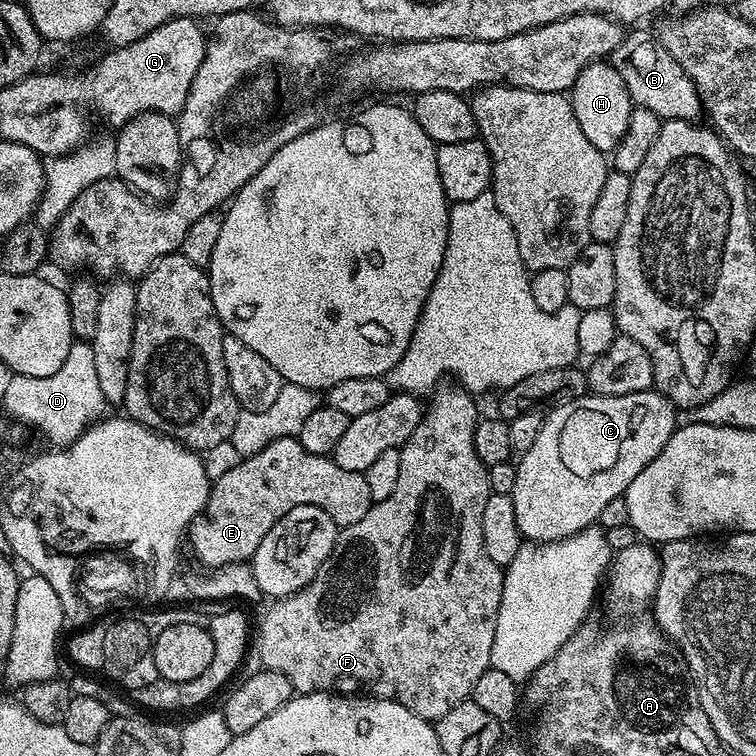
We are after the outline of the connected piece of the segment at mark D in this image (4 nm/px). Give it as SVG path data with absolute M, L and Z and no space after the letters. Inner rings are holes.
M72 343L65 362L49 377L13 374L2 408L9 412L7 415L13 421L21 420L22 423L37 428L52 443L49 445L67 446L74 443L87 428L92 427L105 415L106 401L94 367L94 350L91 343Z

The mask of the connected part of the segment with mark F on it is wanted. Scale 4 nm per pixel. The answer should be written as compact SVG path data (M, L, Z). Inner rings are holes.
M441 387L427 401L424 416L418 422L414 434L399 449L402 467L398 473L398 483L390 498L373 503L371 510L359 522L348 528L340 528L334 550L322 562L318 574L302 590L292 596L279 597L268 608L268 613L260 620L260 637L255 637L254 650L260 655L265 669L282 674L297 693L330 692L333 694L363 694L375 696L377 700L396 700L406 710L418 714L418 718L429 722L440 720L444 714L454 710L462 701L472 695L474 682L490 666L490 646L494 646L494 630L498 622L498 606L502 602L504 573L501 565L490 562L486 546L482 546L482 510L490 495L488 487L489 468L480 461L474 450L474 432L476 430L476 404L473 393L459 387Z

